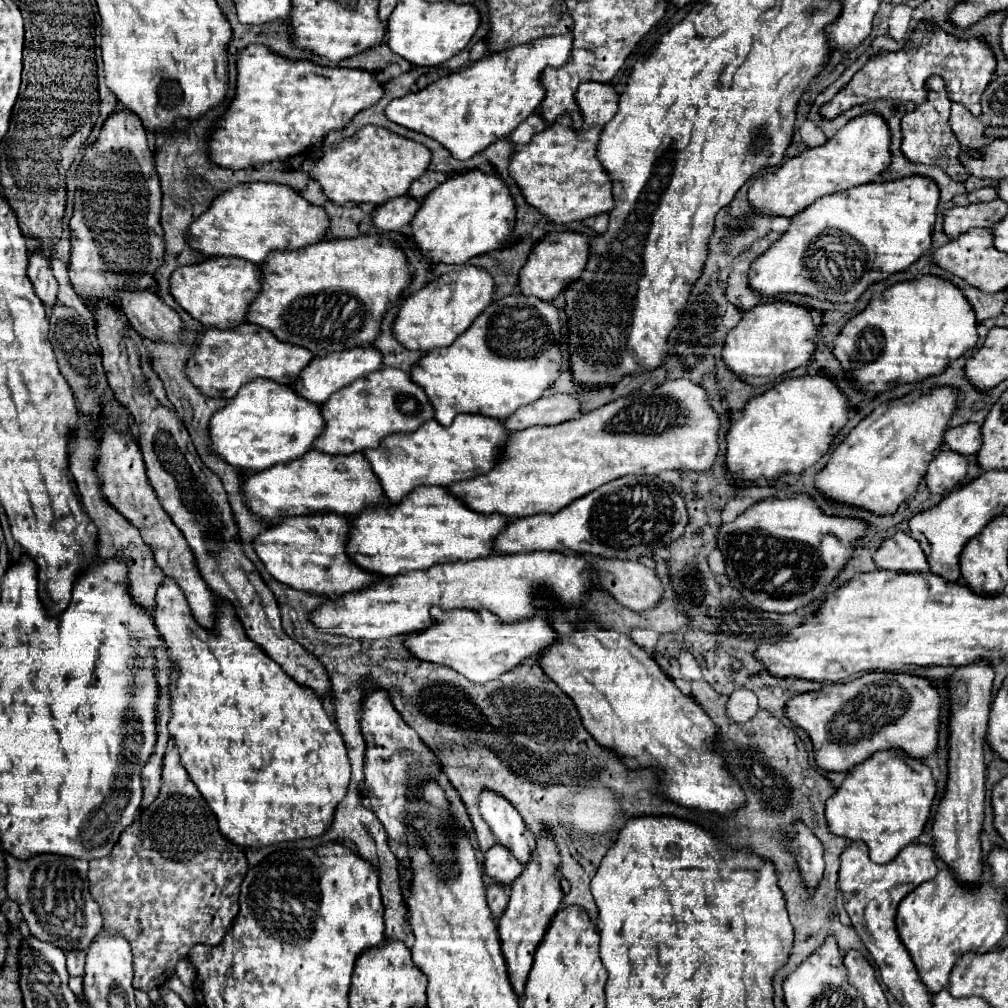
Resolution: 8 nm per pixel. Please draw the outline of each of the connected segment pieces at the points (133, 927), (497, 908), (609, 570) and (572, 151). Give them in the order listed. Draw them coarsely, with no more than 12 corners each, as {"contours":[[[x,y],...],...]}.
{"contours":[[[172,748],[162,788],[90,860],[134,988],[238,914],[244,850]],[[496,882],[488,886],[486,902],[498,920],[508,904],[510,888]],[[588,556],[596,586],[622,606],[646,610],[660,600],[654,568]],[[582,82],[582,130],[558,118],[512,154],[526,202],[552,224],[614,206],[596,158],[618,110],[610,84]]]}

